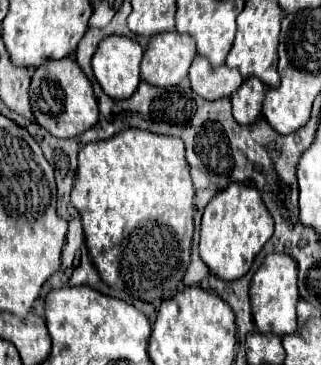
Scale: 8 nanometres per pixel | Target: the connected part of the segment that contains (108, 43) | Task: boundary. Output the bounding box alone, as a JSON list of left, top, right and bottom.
[91,35,141,99]

